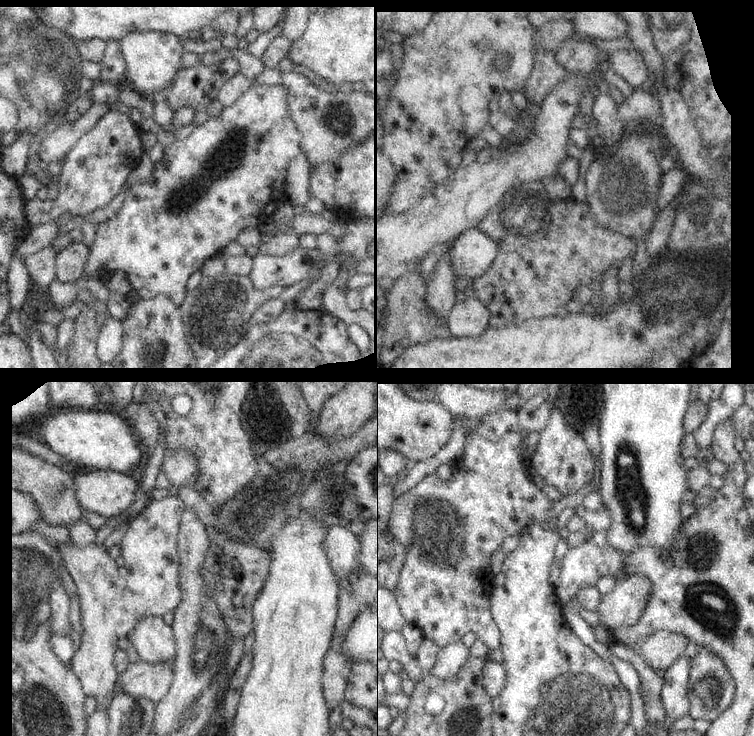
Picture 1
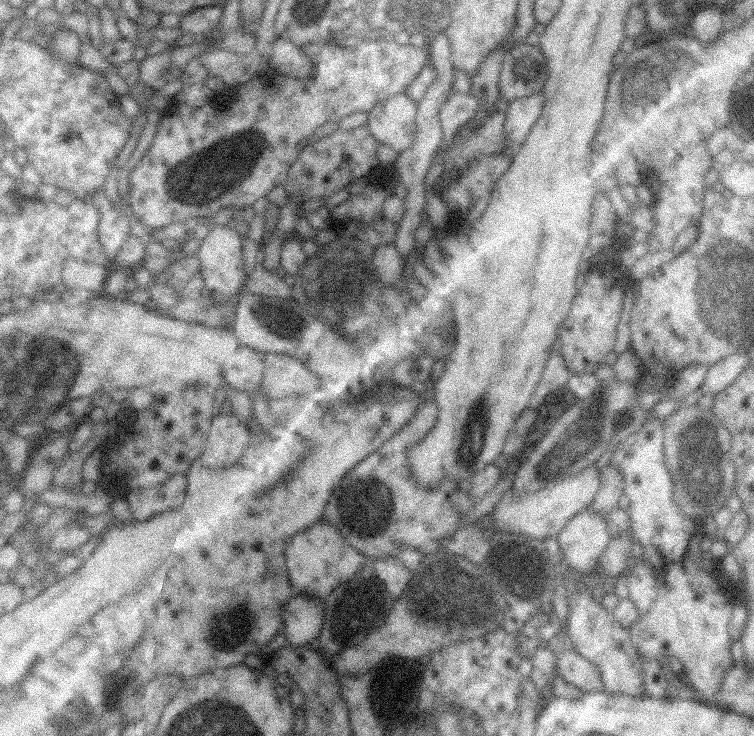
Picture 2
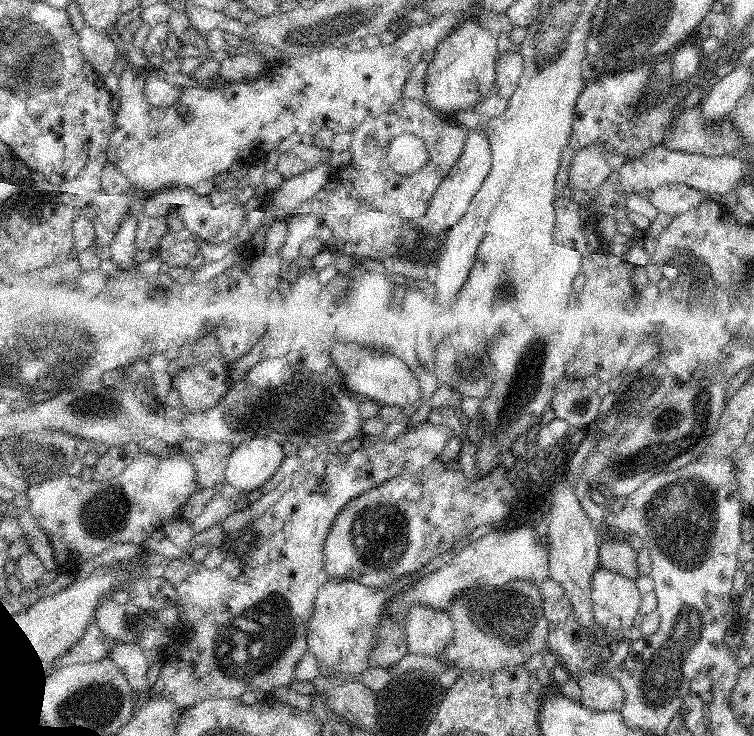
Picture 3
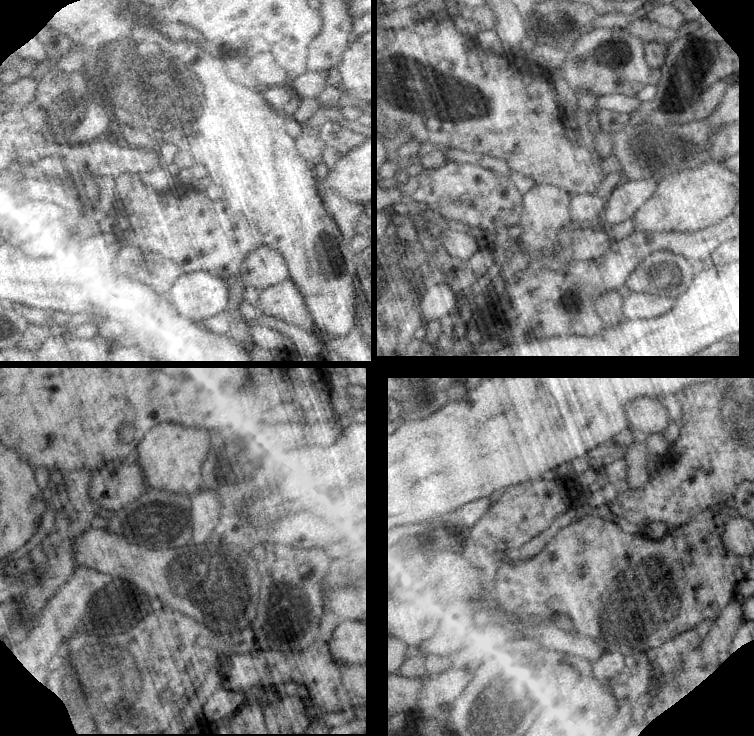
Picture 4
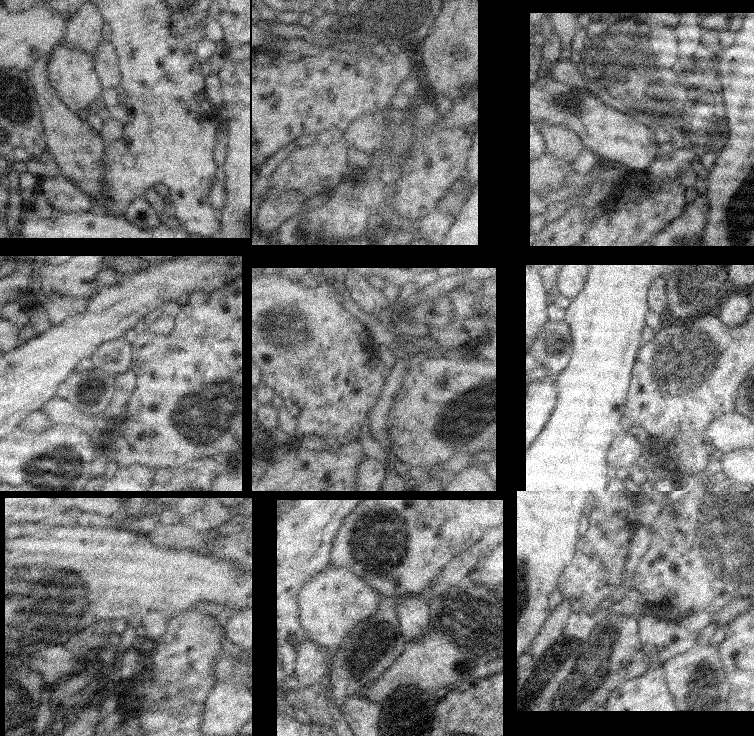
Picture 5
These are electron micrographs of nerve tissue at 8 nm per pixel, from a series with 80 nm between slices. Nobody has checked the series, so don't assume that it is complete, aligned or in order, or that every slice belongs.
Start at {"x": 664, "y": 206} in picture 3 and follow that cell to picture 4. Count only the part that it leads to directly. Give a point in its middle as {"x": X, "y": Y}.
{"x": 740, "y": 535}

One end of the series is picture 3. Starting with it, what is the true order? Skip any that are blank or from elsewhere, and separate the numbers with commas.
3, 5, 2, 4, 1

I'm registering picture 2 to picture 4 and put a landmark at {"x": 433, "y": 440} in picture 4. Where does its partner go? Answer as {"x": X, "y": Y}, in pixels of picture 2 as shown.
{"x": 476, "y": 348}

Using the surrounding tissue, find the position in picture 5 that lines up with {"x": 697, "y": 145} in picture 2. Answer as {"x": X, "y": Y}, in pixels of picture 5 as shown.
{"x": 709, "y": 434}

